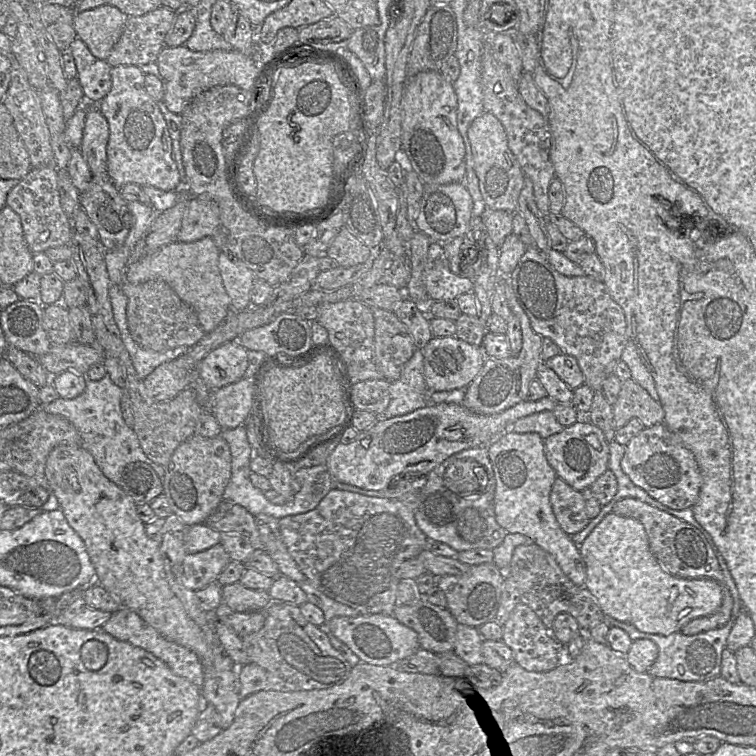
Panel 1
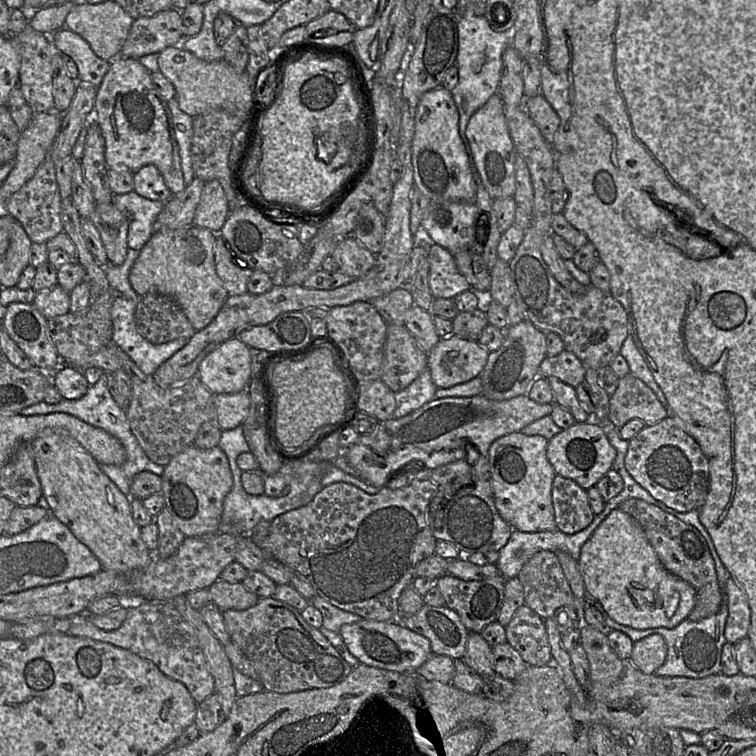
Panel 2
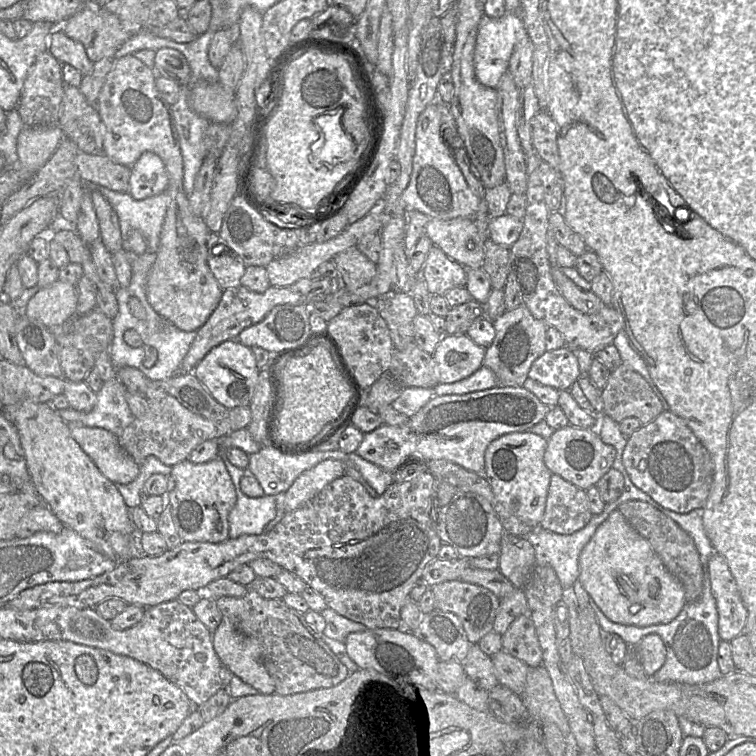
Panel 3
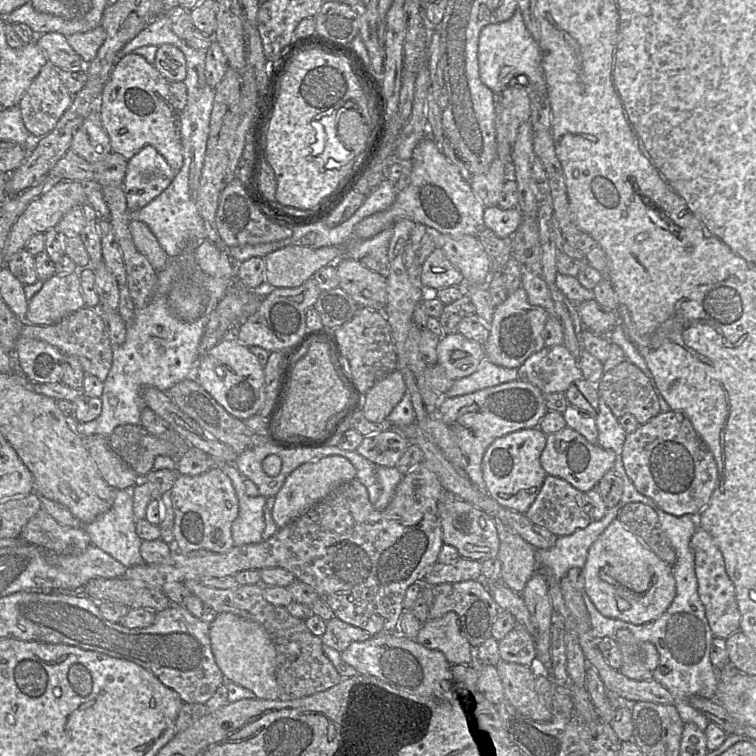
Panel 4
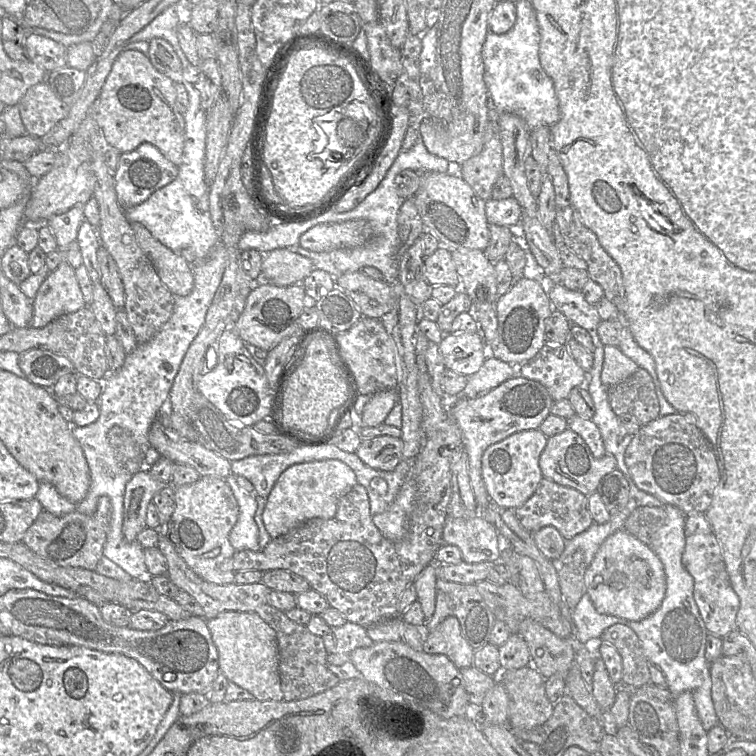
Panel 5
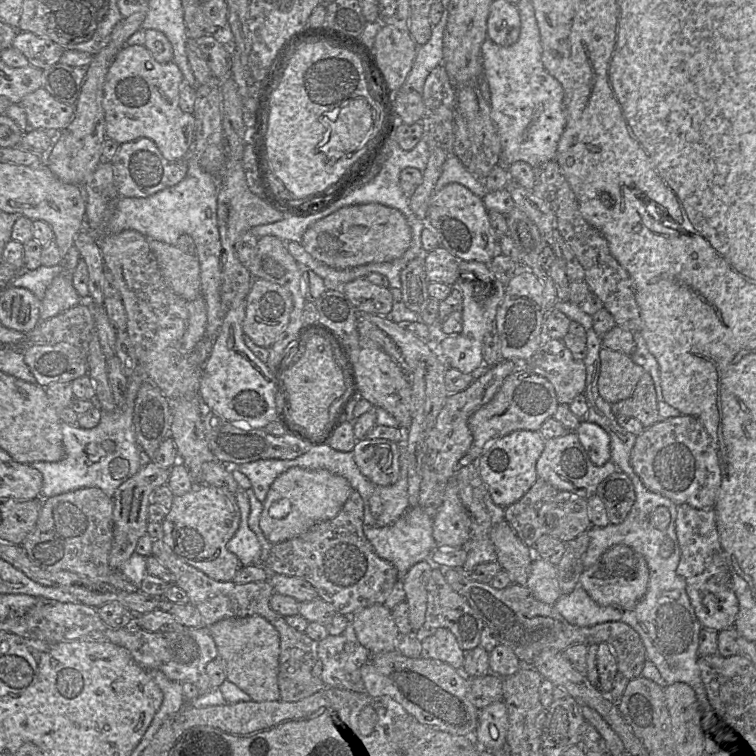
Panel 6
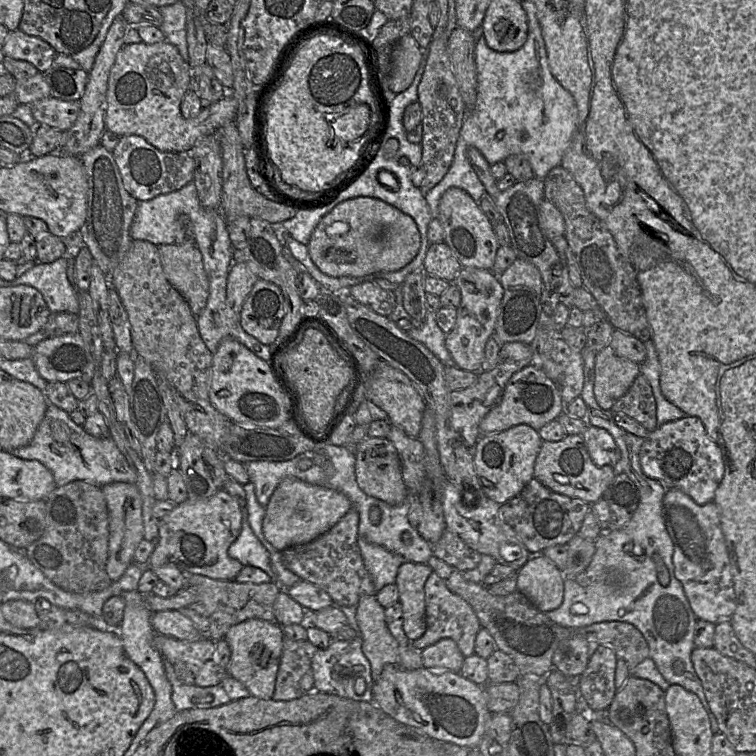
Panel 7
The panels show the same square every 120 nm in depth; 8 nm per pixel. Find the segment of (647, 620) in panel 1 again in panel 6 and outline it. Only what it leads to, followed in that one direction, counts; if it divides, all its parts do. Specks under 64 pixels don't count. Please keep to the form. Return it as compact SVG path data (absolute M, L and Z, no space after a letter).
M619 544L608 549L594 565L583 571L579 586L601 606L631 610L646 594L648 582L649 570L644 557L629 546Z

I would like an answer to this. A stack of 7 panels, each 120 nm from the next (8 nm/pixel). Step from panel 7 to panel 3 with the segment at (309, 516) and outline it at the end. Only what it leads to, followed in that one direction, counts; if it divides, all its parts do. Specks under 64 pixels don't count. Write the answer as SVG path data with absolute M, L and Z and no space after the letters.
M334 459L324 460L304 471L285 492L286 513L301 507L330 482L344 475L343 463Z

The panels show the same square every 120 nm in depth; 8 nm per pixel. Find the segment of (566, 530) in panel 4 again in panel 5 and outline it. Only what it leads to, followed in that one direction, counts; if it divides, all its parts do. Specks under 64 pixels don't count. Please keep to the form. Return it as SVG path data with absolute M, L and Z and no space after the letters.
M545 477L541 479L534 494L521 507L514 509L514 513L520 524L530 533L546 526L553 526L566 541L594 523L588 509L588 496Z

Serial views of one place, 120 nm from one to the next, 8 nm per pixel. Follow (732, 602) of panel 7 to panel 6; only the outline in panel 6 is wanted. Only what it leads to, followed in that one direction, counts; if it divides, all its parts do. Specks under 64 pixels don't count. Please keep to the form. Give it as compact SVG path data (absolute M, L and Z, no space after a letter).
M688 504L677 505L675 526L681 551L676 572L686 581L686 592L701 626L718 632L734 627L739 603L720 544L715 510L697 509Z

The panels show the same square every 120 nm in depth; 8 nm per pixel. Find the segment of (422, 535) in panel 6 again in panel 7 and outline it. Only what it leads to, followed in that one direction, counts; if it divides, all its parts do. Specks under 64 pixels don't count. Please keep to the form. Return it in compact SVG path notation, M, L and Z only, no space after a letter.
M362 535L358 537L358 546L376 591L380 591L385 585L395 583L398 569L405 562L404 557L368 542Z

